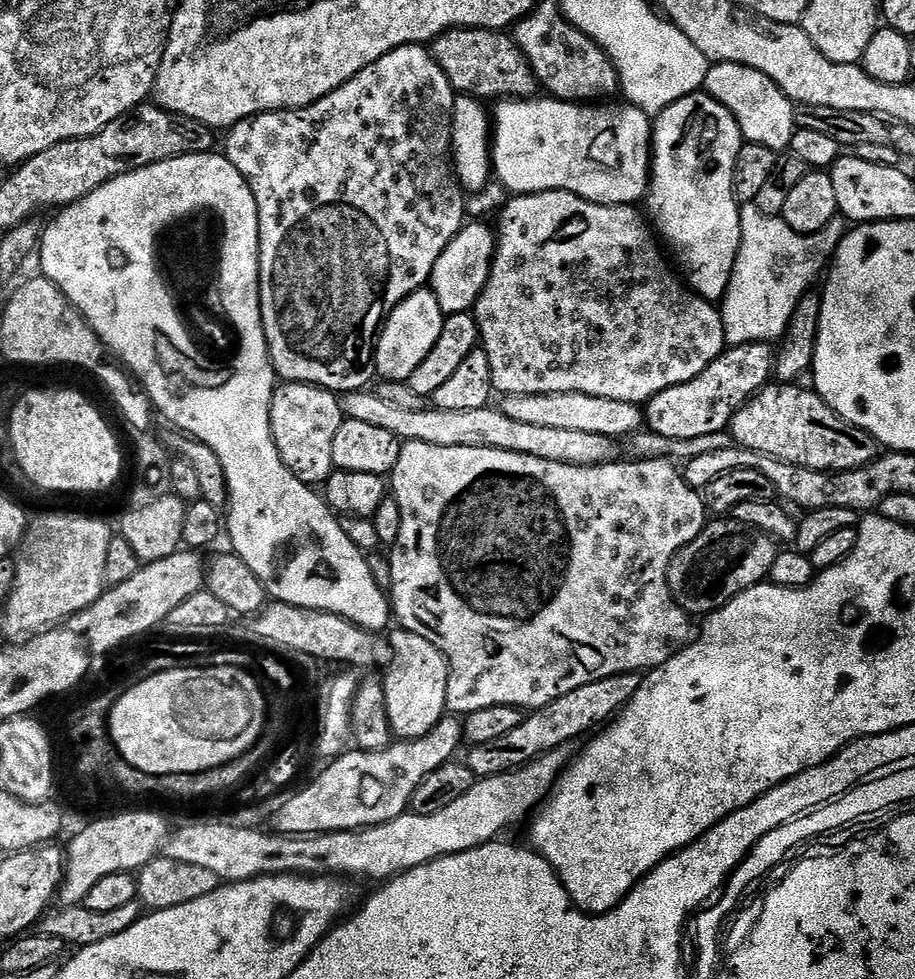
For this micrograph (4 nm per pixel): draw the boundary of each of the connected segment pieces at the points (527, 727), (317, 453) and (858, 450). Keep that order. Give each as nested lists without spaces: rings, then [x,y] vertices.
[[[627,672],[602,678],[598,682],[590,682],[586,686],[578,686],[578,690],[570,694],[562,694],[562,698],[525,715],[523,722],[514,726],[510,734],[502,734],[502,738],[496,739],[495,742],[471,745],[472,753],[466,757],[468,769],[478,778],[497,776],[509,772],[511,768],[529,764],[531,760],[537,760],[548,752],[563,749],[563,744],[568,744],[579,736],[587,737],[593,730],[607,725],[613,717],[624,711],[634,694],[638,694],[641,679],[641,673]]]
[[[291,382],[277,387],[272,395],[272,437],[284,464],[303,484],[320,486],[332,475],[334,437],[345,419],[341,397],[327,388]]]
[[[769,383],[732,417],[730,435],[739,447],[819,472],[864,468],[880,454],[880,443],[869,432],[846,422],[811,387]]]

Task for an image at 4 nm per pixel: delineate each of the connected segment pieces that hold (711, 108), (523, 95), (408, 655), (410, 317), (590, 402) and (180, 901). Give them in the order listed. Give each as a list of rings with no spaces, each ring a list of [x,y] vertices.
[[[704,90],[691,92],[686,98],[678,98],[678,102],[666,106],[666,110],[659,112],[654,120],[654,133],[650,140],[650,148],[654,157],[650,164],[650,191],[646,197],[646,205],[648,204],[649,212],[647,212],[647,215],[651,217],[653,221],[655,221],[654,219],[660,220],[657,224],[654,224],[655,231],[659,233],[665,241],[668,239],[669,242],[676,247],[676,256],[684,263],[684,268],[688,271],[689,280],[686,280],[687,287],[697,292],[704,300],[720,302],[727,296],[728,290],[731,288],[732,281],[736,275],[736,259],[740,257],[740,247],[744,245],[744,226],[746,220],[743,215],[740,217],[742,204],[741,201],[736,199],[736,163],[738,162],[738,156],[740,151],[744,148],[745,143],[746,141],[741,132],[740,123],[736,120],[736,116],[726,105],[720,104]]]
[[[452,28],[443,32],[431,41],[430,51],[433,58],[442,66],[442,70],[452,83],[457,93],[465,96],[475,96],[481,102],[499,101],[501,98],[514,100],[531,100],[541,91],[542,85],[532,69],[532,62],[528,60],[519,44],[507,31],[494,28]]]
[[[397,630],[390,636],[392,645],[392,665],[386,669],[383,677],[384,685],[384,707],[388,720],[392,723],[393,731],[397,737],[404,740],[417,740],[419,736],[424,736],[427,732],[432,732],[434,726],[443,720],[448,712],[448,682],[450,679],[450,669],[448,660],[444,654],[437,650],[426,638],[418,638],[418,634]]]
[[[431,289],[412,292],[389,313],[376,346],[376,373],[383,380],[407,383],[410,375],[426,360],[444,330],[446,313]]]
[[[522,394],[504,396],[501,401],[498,407],[506,414],[506,418],[526,422],[526,426],[547,426],[554,430],[579,430],[585,434],[627,438],[632,433],[641,431],[646,424],[641,405],[618,402],[614,398],[594,398],[590,394]]]
[[[161,854],[150,861],[145,868],[141,868],[136,876],[137,900],[129,902],[127,906],[122,906],[118,910],[109,910],[106,914],[98,914],[98,910],[90,910],[83,906],[64,908],[53,918],[50,931],[53,936],[63,938],[65,945],[72,946],[72,944],[76,944],[77,949],[94,946],[98,942],[106,942],[106,938],[114,938],[114,934],[122,934],[122,930],[130,930],[130,926],[134,926],[134,922],[138,922],[140,917],[145,915],[146,909],[157,912],[174,906],[182,906],[186,902],[194,902],[194,898],[202,898],[205,894],[210,894],[215,888],[220,887],[221,883],[218,874],[206,870],[203,866],[193,866],[191,862],[178,862],[177,860],[171,860],[166,854]]]

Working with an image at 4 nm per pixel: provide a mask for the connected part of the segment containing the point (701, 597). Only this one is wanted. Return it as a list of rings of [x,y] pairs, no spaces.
[[[731,518],[713,519],[705,524],[702,534],[698,534],[694,542],[681,548],[672,559],[668,568],[672,596],[685,612],[693,617],[707,618],[738,594],[750,590],[755,584],[765,583],[777,551],[777,541],[762,530]]]

